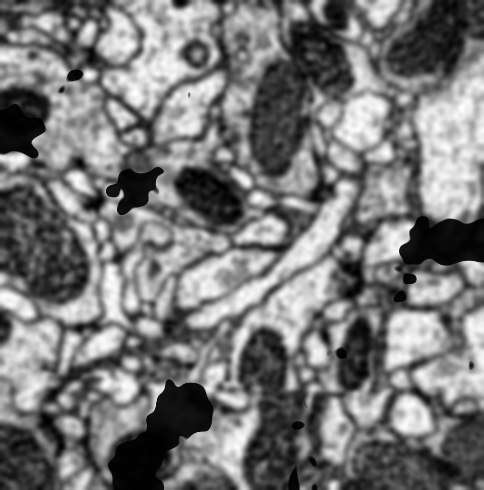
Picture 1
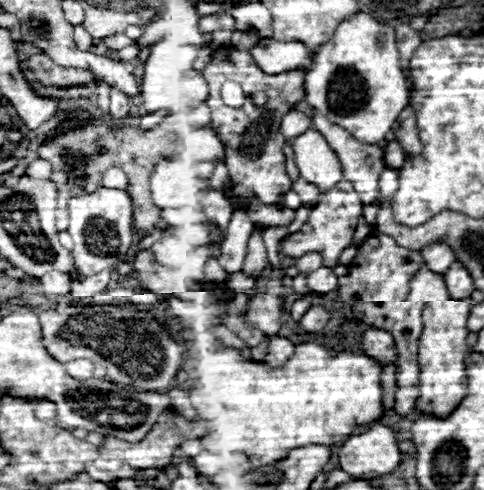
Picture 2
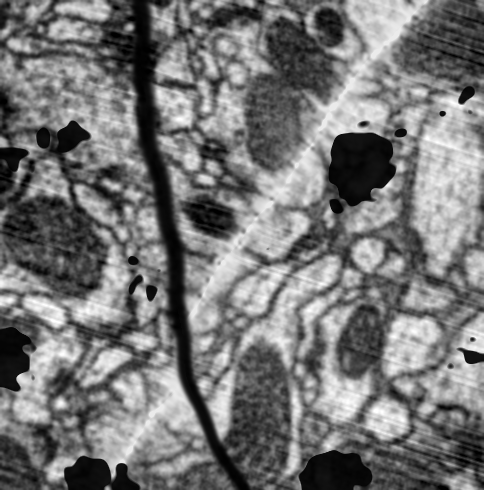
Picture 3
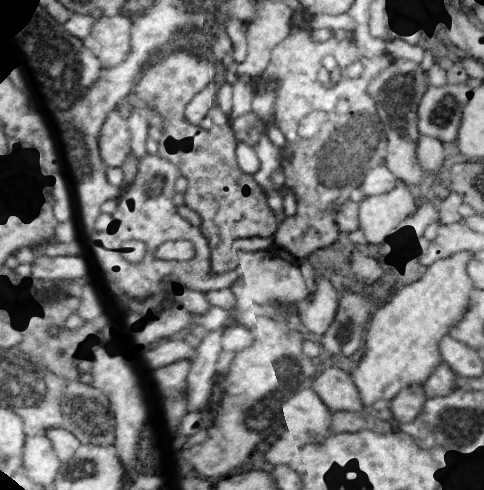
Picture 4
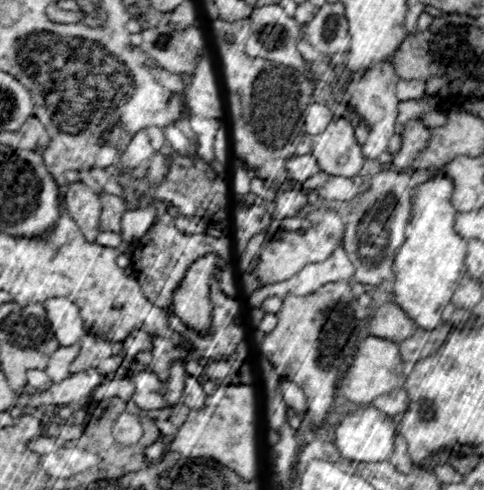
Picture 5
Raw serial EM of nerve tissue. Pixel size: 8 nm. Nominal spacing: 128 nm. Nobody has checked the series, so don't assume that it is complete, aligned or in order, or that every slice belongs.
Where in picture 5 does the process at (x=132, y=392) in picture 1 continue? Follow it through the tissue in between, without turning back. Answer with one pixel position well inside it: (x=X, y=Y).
(x=149, y=395)

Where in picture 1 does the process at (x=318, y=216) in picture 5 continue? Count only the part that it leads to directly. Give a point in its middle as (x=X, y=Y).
(x=271, y=231)

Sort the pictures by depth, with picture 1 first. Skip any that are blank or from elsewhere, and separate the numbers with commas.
1, 3, 4, 5, 2

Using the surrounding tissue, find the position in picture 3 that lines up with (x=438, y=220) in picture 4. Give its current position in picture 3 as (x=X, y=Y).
(x=397, y=111)

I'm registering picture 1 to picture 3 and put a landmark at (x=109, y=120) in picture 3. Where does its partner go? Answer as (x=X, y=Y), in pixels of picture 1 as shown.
(x=82, y=120)

